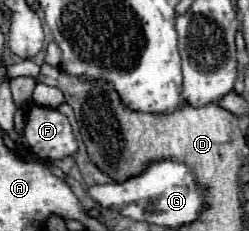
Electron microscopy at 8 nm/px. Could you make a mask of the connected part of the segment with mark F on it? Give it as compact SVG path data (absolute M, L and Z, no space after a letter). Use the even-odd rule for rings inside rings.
M28 103L24 107L24 141L34 155L46 161L60 161L78 151L78 141L64 113L44 105Z

